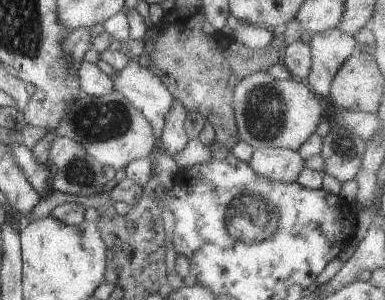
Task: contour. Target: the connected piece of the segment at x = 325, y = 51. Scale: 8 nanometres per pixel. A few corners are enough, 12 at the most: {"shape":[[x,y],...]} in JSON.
{"shape":[[338,27],[312,36],[309,85],[328,98],[334,75],[357,51]]}

